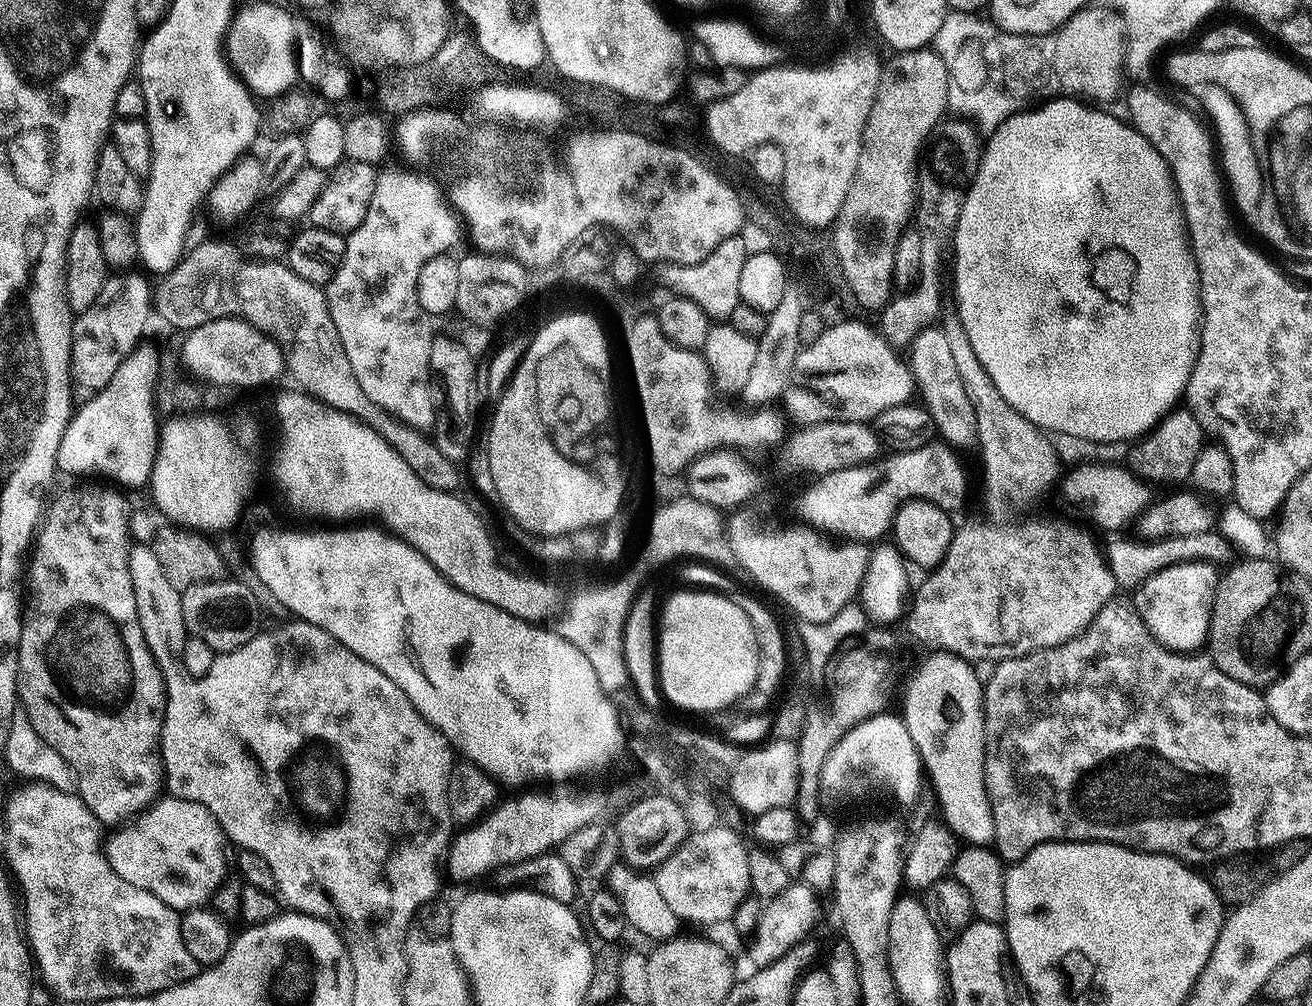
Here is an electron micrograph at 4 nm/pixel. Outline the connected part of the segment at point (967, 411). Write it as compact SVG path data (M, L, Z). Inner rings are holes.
M938 327L925 329L912 346L914 354L912 360L910 359L910 367L914 384L918 389L918 396L921 396L919 399L923 407L927 408L936 423L939 435L957 450L975 449L978 444L978 418L974 414L970 398L966 398L966 386L962 386L962 378L958 375L947 331Z

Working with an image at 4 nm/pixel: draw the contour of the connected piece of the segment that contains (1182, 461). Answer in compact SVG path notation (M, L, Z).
M1173 410L1152 429L1143 438L1137 439L1131 445L1132 448L1128 452L1127 467L1135 472L1141 480L1147 482L1149 485L1155 484L1176 484L1172 486L1180 486L1180 484L1189 479L1194 470L1194 462L1198 458L1198 454L1204 449L1206 443L1206 433L1204 427L1198 422L1198 418L1194 418L1194 414L1187 410Z

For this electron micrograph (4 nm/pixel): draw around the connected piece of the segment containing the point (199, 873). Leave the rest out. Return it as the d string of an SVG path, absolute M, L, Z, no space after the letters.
M165 795L113 832L104 844L104 856L114 874L138 890L150 890L168 908L189 910L207 905L229 875L230 852L228 856L224 849L224 832L214 814L198 802Z

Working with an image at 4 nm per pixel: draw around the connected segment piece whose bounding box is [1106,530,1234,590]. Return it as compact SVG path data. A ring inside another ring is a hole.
M1218 530L1203 532L1202 534L1186 534L1186 538L1131 539L1116 540L1109 548L1106 548L1108 567L1112 569L1117 585L1121 589L1135 590L1146 582L1146 578L1150 578L1170 566L1189 564L1190 562L1224 566L1233 559L1231 556L1234 554L1233 544Z

